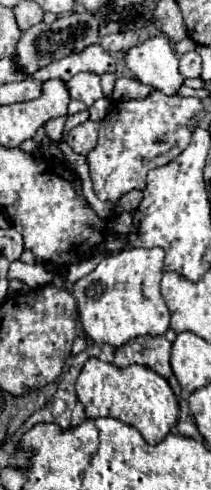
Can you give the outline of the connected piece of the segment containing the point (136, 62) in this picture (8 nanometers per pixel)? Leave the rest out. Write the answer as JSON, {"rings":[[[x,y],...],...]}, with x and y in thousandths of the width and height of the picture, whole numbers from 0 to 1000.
{"rings":[[[701,76],[597,104],[597,137],[635,157],[777,194],[825,194],[872,161],[844,149],[844,116],[787,76]]]}

